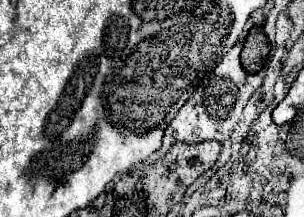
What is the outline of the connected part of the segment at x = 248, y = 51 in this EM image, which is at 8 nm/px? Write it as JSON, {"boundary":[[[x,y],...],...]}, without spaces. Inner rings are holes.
{"boundary":[[[250,29],[244,49],[242,49],[242,65],[246,73],[258,73],[266,61],[268,61],[268,53],[270,53],[270,41],[264,35],[262,29]]]}

